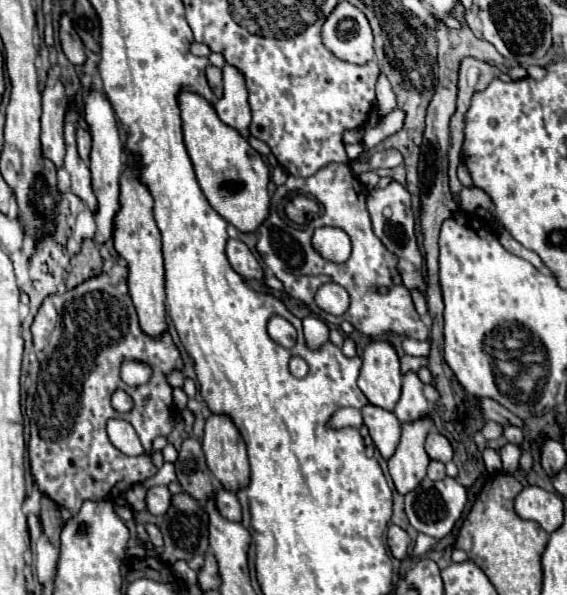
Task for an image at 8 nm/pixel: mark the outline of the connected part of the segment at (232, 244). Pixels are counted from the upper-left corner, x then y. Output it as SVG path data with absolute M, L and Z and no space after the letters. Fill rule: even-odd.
M229 239L227 241L227 259L231 267L245 279L261 279L263 269L255 255L249 251L249 247L241 239Z

